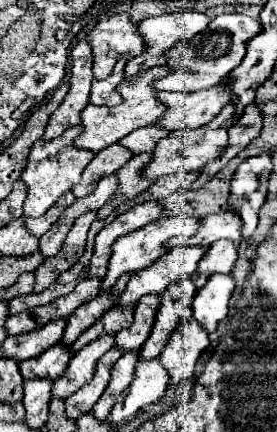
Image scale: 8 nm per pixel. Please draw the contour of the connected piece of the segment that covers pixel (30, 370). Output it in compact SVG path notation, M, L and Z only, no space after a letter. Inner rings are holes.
M56 343L44 355L20 363L22 377L24 379L36 379L36 377L58 379L64 373L64 369L68 367L70 357L72 357L70 347L64 347L62 343Z

